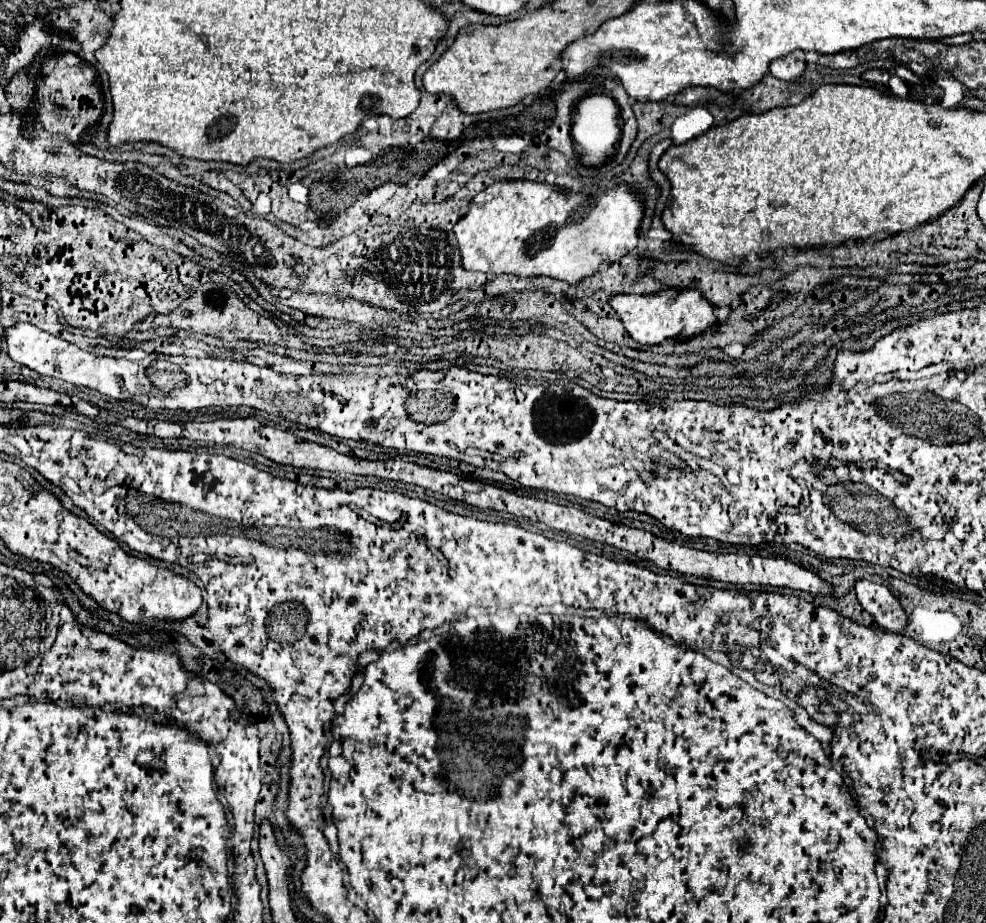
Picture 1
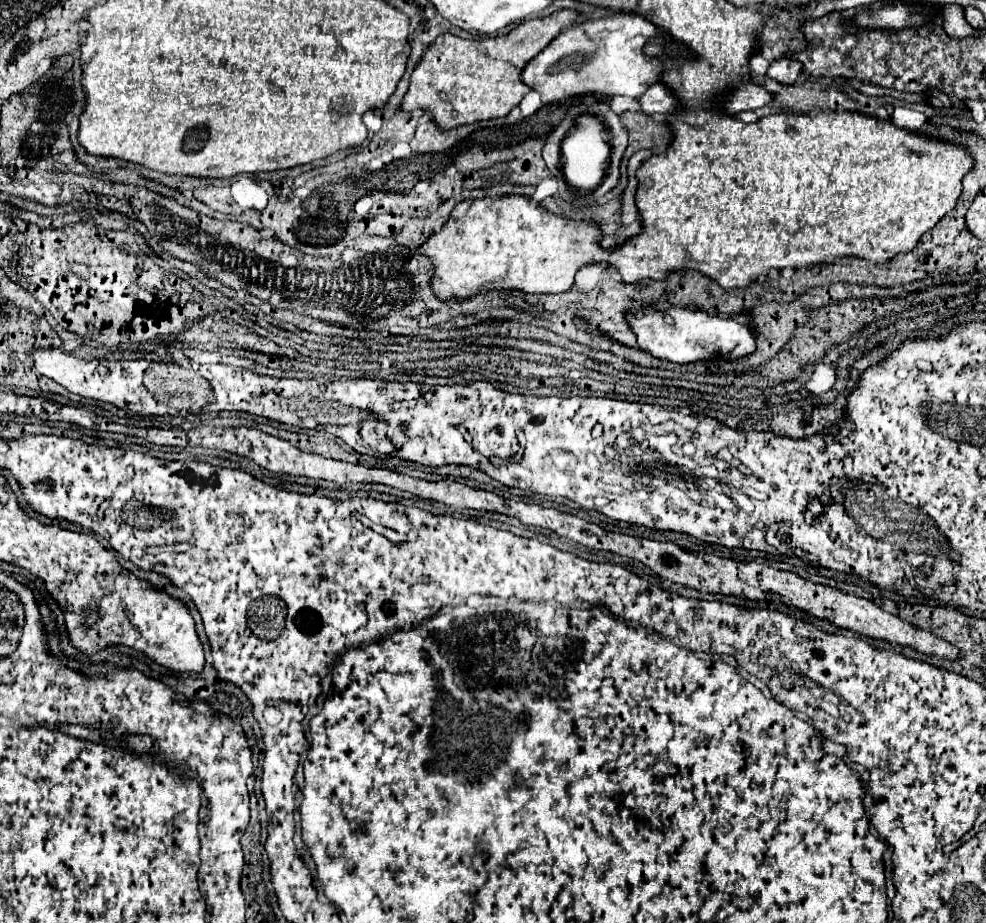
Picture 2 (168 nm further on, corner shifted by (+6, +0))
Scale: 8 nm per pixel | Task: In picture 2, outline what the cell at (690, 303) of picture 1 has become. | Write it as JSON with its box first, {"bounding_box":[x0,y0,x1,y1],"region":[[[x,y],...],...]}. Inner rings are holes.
{"bounding_box":[627,308,757,364],"region":[[[641,308],[629,312],[627,316],[639,348],[649,352],[655,358],[677,362],[677,364],[691,364],[691,362],[707,362],[707,360],[739,360],[743,356],[753,354],[757,348],[757,338],[749,326],[739,324],[731,318],[721,318],[717,314],[703,314],[701,310],[689,308],[669,308],[667,312],[659,312],[653,308]]]}

